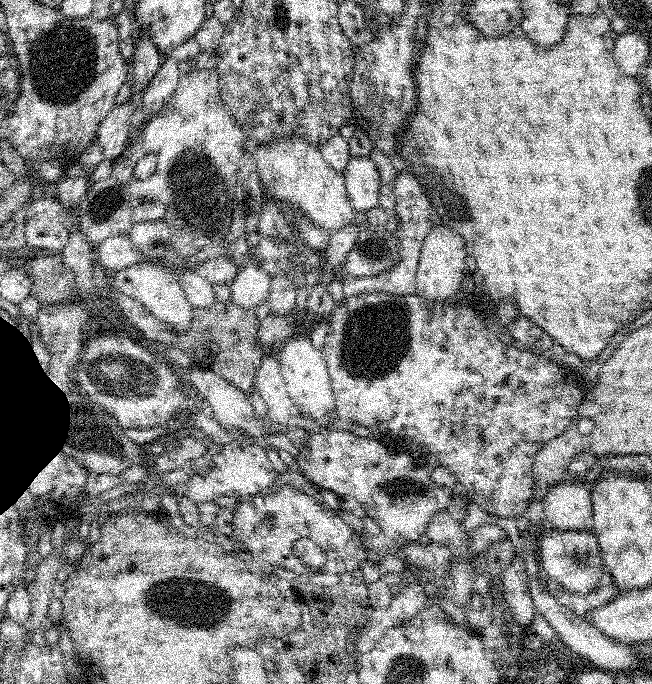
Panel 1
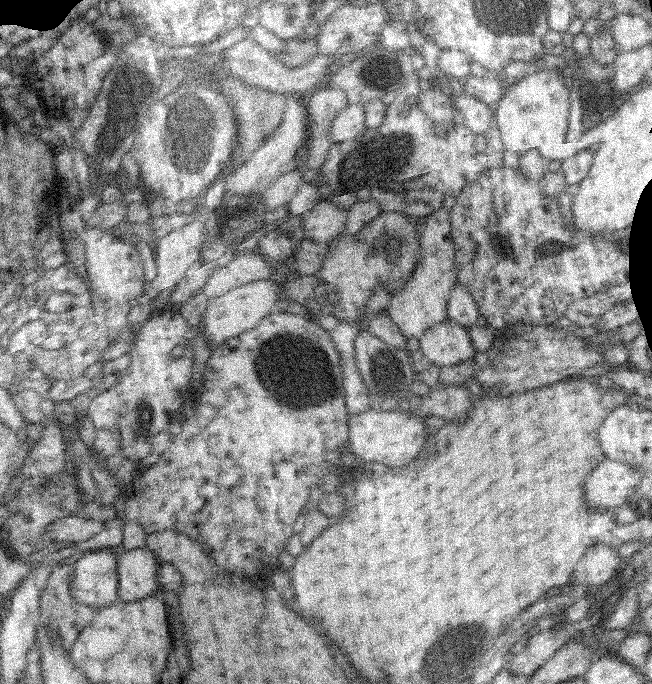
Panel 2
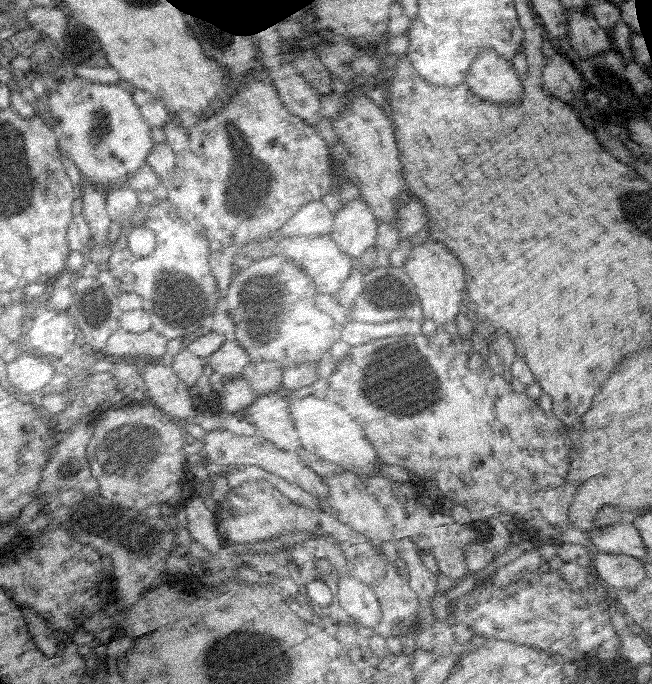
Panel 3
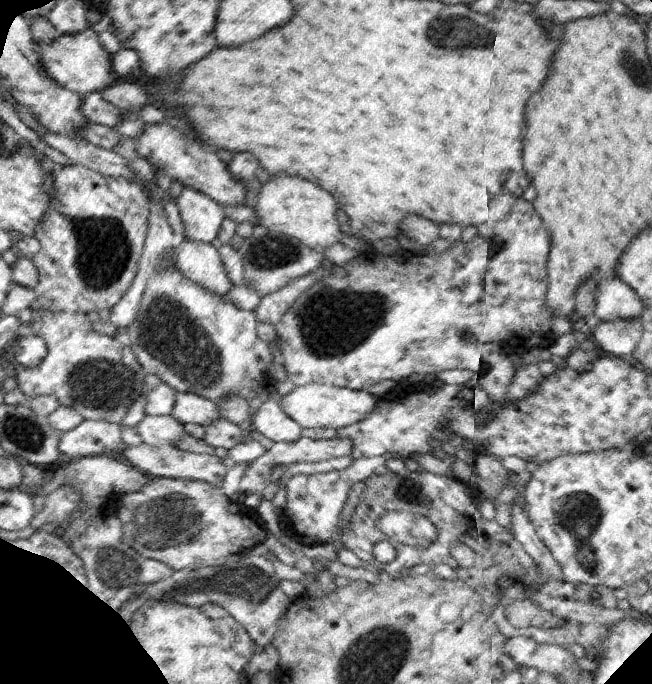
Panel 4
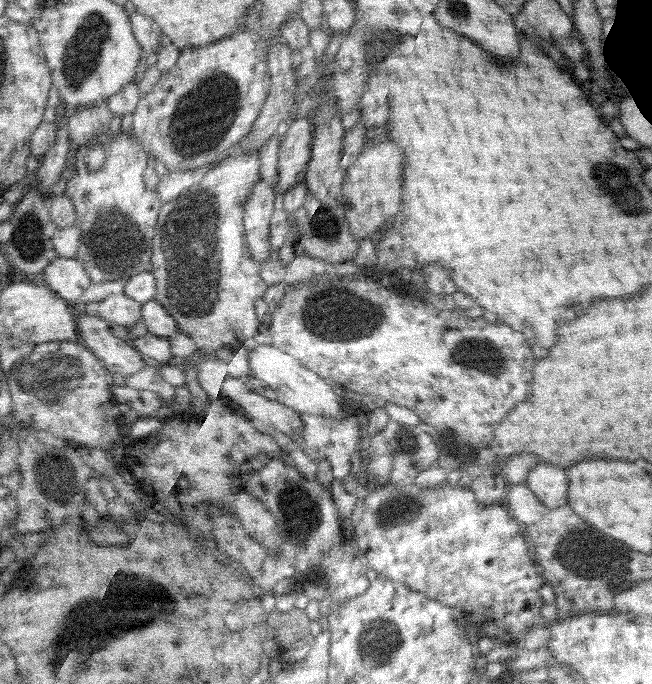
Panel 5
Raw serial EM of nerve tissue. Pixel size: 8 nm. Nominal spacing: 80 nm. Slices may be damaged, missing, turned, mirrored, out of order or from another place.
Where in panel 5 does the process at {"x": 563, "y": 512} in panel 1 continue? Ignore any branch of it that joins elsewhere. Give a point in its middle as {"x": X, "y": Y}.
{"x": 551, "y": 484}

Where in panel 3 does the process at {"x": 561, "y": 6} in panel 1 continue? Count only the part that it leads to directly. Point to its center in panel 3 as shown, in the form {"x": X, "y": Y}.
{"x": 489, "y": 76}

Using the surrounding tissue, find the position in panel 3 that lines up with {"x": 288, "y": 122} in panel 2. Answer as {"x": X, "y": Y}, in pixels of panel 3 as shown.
{"x": 126, "y": 368}

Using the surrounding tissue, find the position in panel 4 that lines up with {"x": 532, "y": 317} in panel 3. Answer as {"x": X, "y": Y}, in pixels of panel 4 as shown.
{"x": 425, "y": 186}

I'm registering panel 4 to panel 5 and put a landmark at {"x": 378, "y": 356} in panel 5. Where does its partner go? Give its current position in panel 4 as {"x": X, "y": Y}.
{"x": 405, "y": 333}

